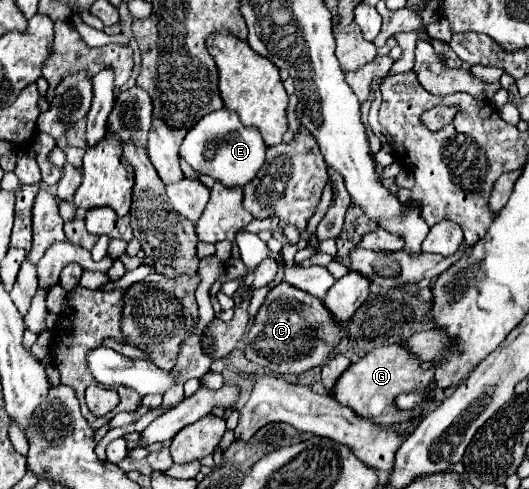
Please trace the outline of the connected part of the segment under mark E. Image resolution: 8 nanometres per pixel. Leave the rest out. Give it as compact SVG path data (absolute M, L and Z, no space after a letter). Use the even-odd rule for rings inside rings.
M218 110L218 112L210 112L206 114L184 138L182 146L180 146L180 156L198 172L212 176L214 180L220 180L224 186L246 186L262 168L264 164L264 140L262 136L254 130L254 128L246 128L240 118L236 116L236 112L230 110ZM208 140L216 140L220 142L218 152L212 158L206 158L206 142Z

